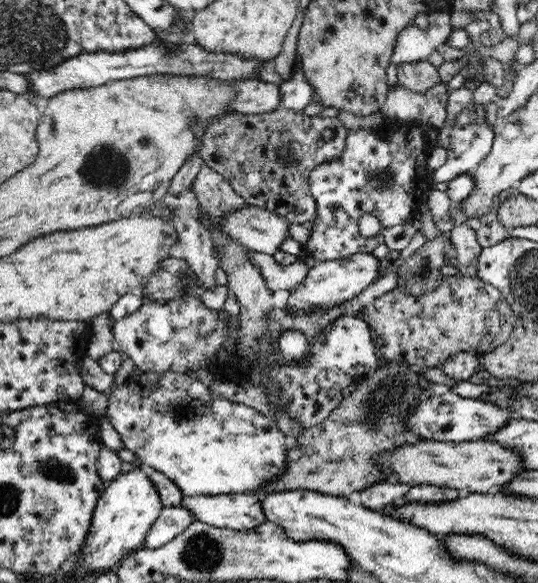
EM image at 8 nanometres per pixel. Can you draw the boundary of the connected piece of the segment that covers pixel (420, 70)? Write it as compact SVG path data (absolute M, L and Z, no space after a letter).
M418 60L418 62L402 62L396 64L397 80L412 92L426 92L428 88L440 83L440 77L436 66L430 61Z

